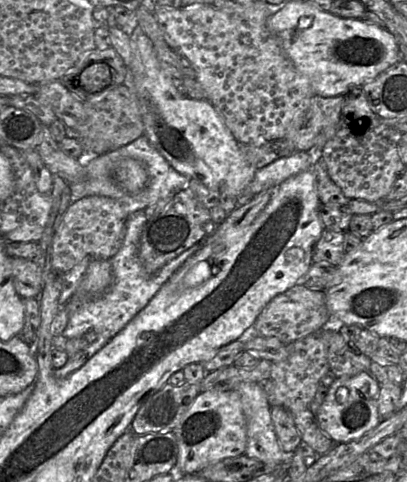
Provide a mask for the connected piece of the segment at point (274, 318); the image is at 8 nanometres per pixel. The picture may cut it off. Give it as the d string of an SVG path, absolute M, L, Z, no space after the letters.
M298 283L274 297L260 312L253 328L257 335L276 337L285 344L308 336L330 325L331 316L326 305L326 294L323 290L307 287Z

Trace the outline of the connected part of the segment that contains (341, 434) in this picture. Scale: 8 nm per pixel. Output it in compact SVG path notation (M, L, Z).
M370 372L336 377L316 413L321 430L336 444L357 439L375 428L382 420L378 411L380 384Z

